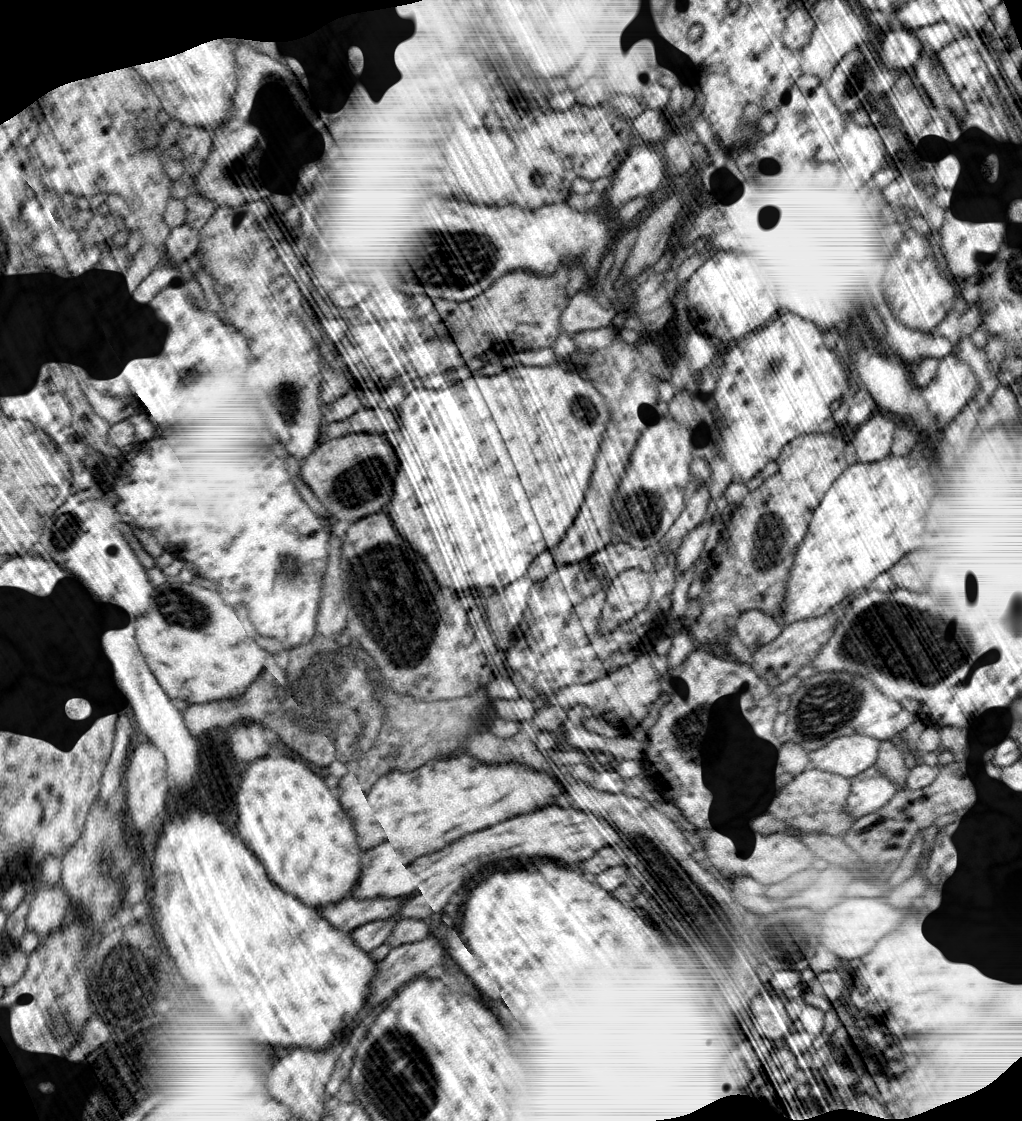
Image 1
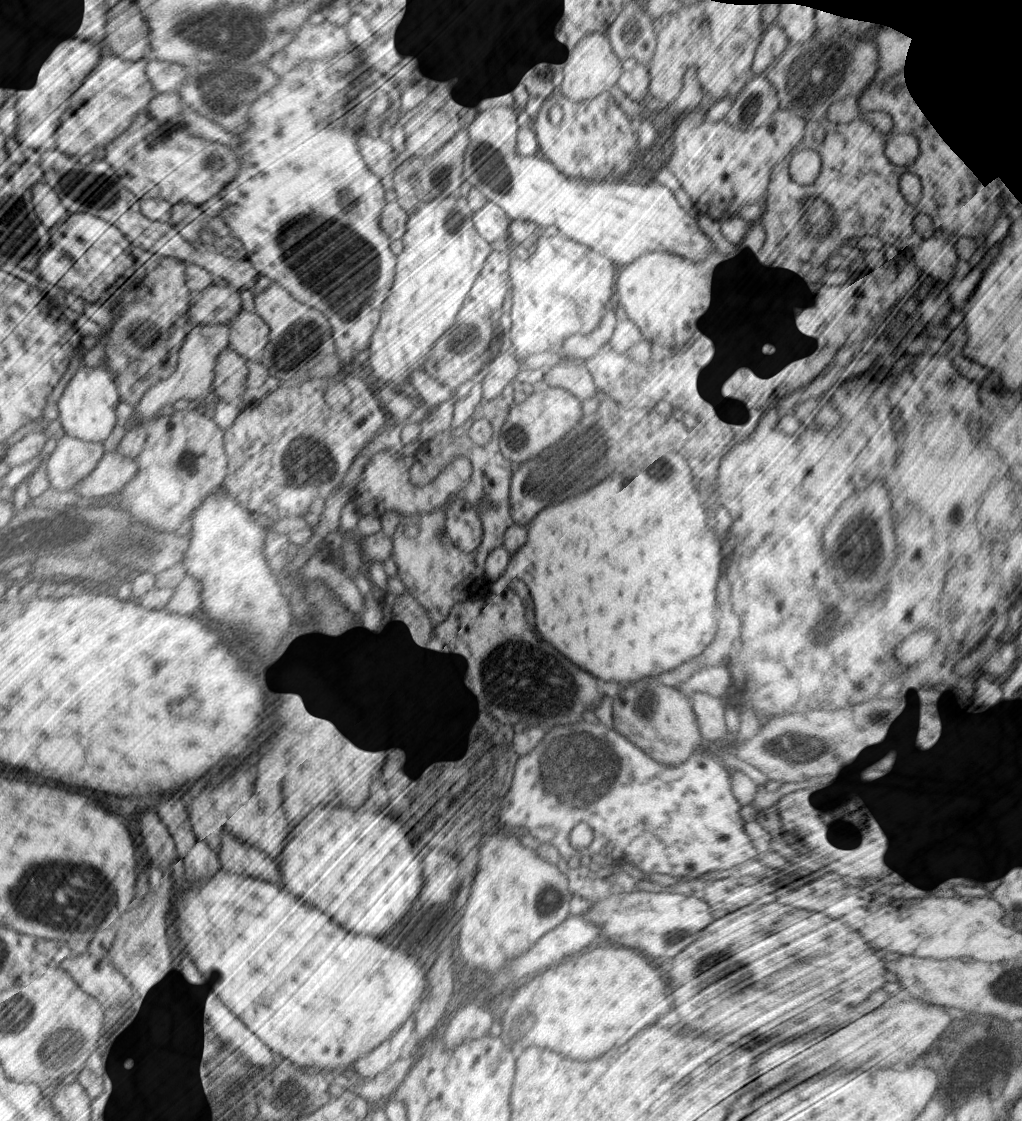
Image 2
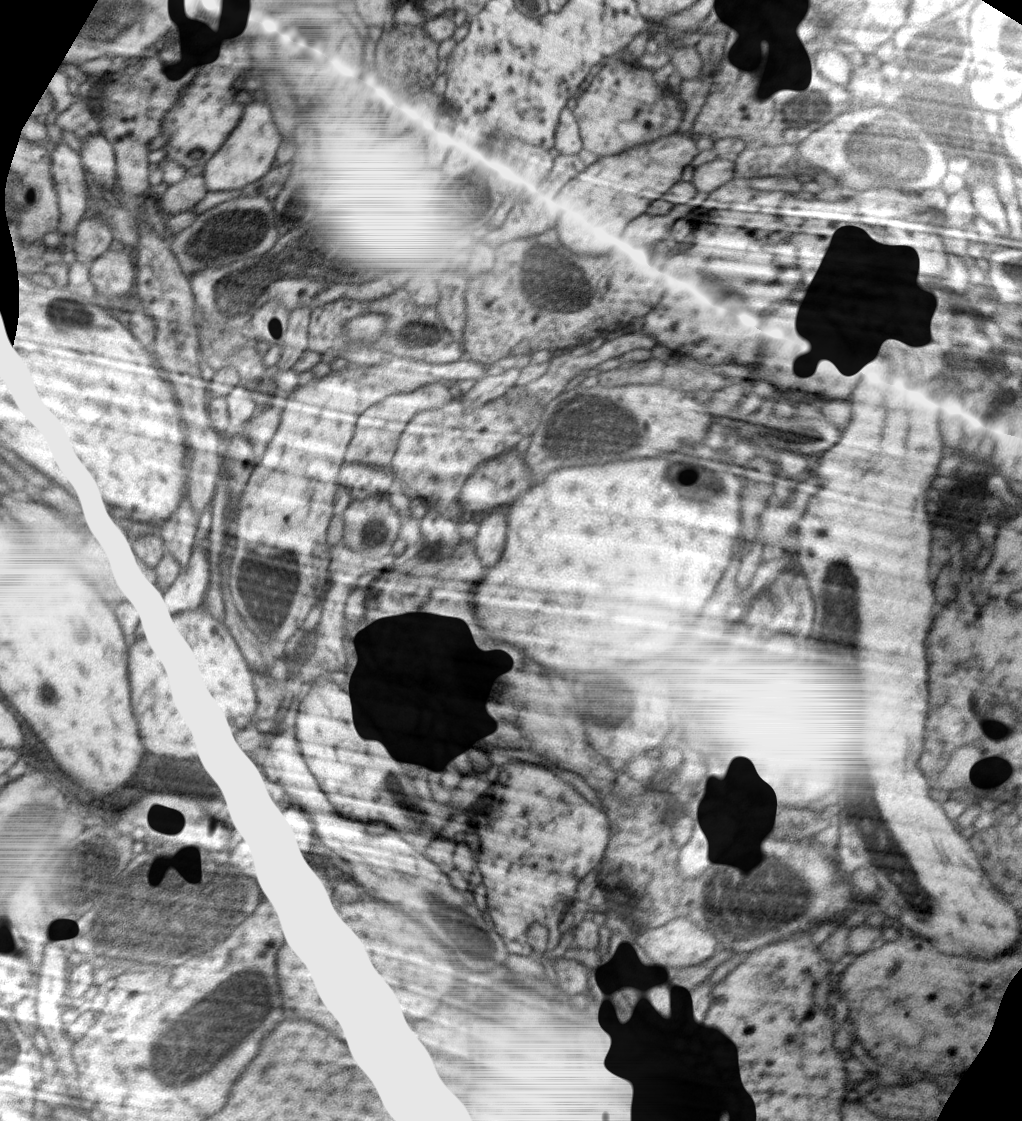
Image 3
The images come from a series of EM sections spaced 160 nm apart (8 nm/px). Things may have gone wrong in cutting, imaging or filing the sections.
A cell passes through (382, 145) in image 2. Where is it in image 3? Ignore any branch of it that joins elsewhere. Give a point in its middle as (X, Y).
(567, 140)

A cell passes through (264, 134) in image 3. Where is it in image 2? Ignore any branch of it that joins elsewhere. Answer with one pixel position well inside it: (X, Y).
(88, 409)

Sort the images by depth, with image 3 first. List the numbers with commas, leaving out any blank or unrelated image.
3, 1, 2

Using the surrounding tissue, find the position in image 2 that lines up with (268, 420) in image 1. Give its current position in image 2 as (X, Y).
(754, 762)

